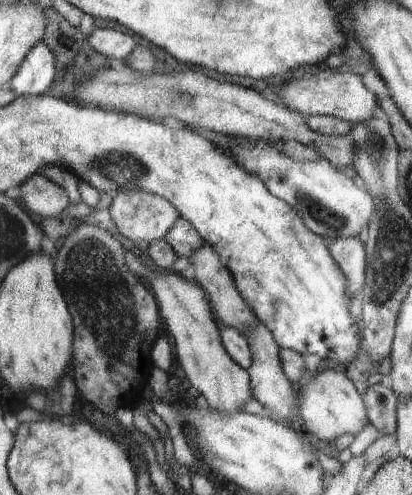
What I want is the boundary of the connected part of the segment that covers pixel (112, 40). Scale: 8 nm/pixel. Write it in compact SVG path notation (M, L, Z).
M96 28L88 36L92 49L105 58L126 60L136 47L136 39L120 29Z

